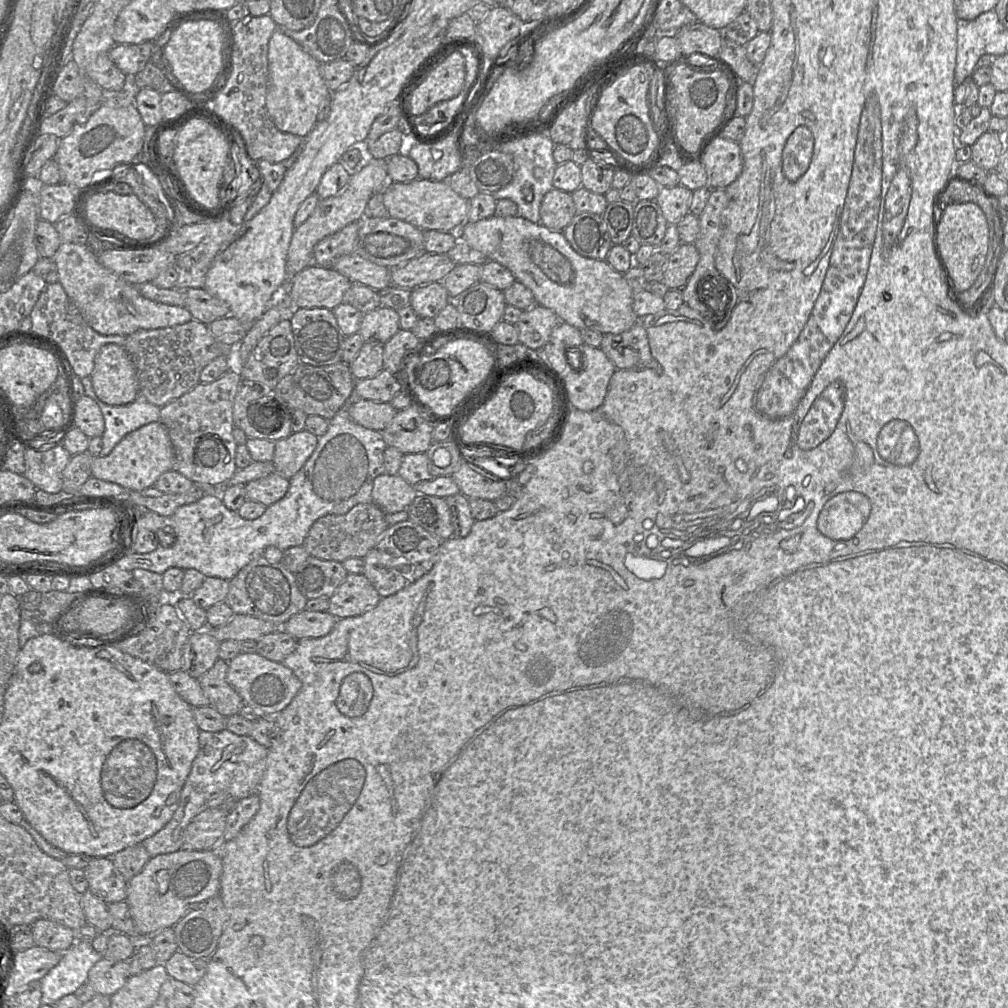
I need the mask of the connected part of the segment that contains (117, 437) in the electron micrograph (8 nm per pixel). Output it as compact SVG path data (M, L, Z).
M81 378L85 396L93 399L104 417L105 428L102 437L100 456L107 456L112 449L130 432L152 422L160 420L158 407L148 402L143 396L125 405L107 405L94 392L91 378Z

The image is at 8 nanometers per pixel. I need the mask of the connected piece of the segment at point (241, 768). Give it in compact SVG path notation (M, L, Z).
M227 729L218 732L200 730L199 752L181 790L176 811L161 830L141 842L151 858L181 849L187 825L204 808L207 808L206 802L212 794L226 792L237 799L258 794L266 770L267 755L268 749L249 735L237 735Z

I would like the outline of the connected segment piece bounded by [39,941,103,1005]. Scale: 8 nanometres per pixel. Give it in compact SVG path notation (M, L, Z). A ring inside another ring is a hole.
M75 941L58 964L39 980L41 1003L54 1005L63 996L73 994L87 982L90 969L102 958L91 942Z

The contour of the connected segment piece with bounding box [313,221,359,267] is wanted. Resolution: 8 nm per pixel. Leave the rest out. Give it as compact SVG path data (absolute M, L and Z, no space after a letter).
M359 221L349 223L338 232L320 240L314 247L314 262L321 267L331 267L333 260L339 256L353 254L358 242Z

